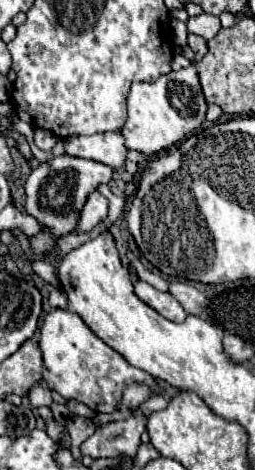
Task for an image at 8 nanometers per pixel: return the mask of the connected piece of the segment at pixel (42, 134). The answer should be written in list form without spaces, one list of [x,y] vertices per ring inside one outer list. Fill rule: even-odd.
[[[36,130],[36,132],[34,132],[34,142],[36,142],[36,146],[38,146],[40,150],[50,152],[50,150],[58,144],[58,138],[56,138],[54,134],[50,134],[48,130]]]

